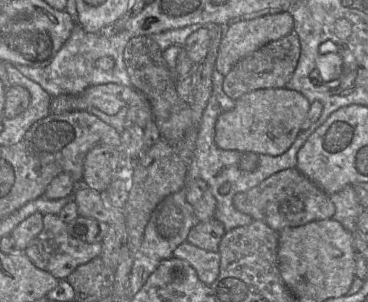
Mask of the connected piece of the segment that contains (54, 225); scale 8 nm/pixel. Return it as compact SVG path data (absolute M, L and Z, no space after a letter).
M43 214L41 232L24 250L24 253L37 268L49 272L58 280L66 280L78 266L100 256L102 251L101 243L86 243L70 235L67 225L56 214Z

